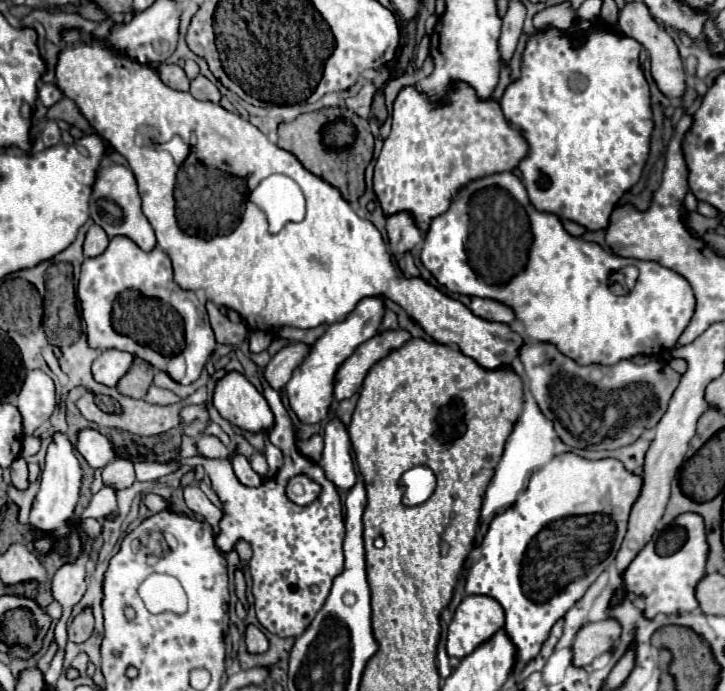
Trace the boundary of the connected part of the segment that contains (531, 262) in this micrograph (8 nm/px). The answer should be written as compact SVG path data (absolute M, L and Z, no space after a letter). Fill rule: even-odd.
M496 173L464 187L452 207L432 219L430 231L424 235L422 263L446 291L492 299L510 307L524 325L526 341L550 343L580 365L616 365L636 355L670 351L676 347L678 337L696 311L696 297L682 275L654 261L612 255L598 243L570 235L556 215L532 207L522 181L514 173ZM626 265L638 267L640 277L626 297L618 297L612 293L608 277L612 271L620 271Z

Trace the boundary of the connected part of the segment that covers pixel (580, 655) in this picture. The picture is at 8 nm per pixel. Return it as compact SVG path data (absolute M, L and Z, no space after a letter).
M606 619L598 623L584 625L574 639L574 659L576 667L588 667L596 657L612 649L614 641L620 639L620 623L616 619Z

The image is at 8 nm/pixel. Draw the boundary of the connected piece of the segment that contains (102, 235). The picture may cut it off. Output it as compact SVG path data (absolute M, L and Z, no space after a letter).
M90 225L88 233L86 233L86 241L84 241L84 255L86 257L96 257L100 255L106 247L108 247L108 235L100 225Z

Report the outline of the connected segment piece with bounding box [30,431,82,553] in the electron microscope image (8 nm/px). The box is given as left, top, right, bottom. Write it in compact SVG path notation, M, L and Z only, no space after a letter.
M56 431L52 435L52 443L48 445L46 465L44 465L44 471L40 477L40 491L34 499L32 513L30 513L32 527L36 527L48 535L48 537L42 537L36 541L38 551L42 551L42 553L50 551L54 539L64 537L68 533L68 519L72 517L72 511L74 511L74 507L78 503L78 495L80 495L80 477L82 477L82 469L78 465L70 439L64 433Z

